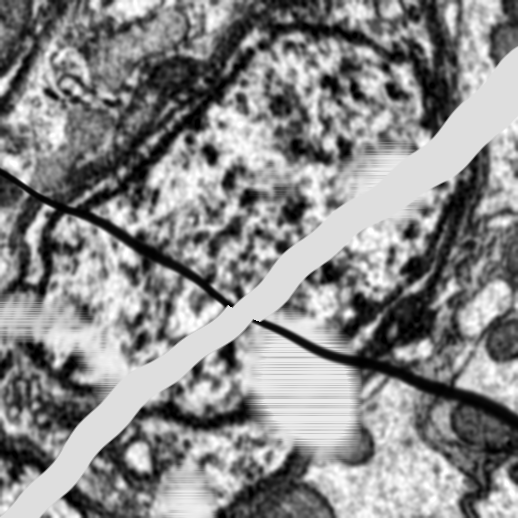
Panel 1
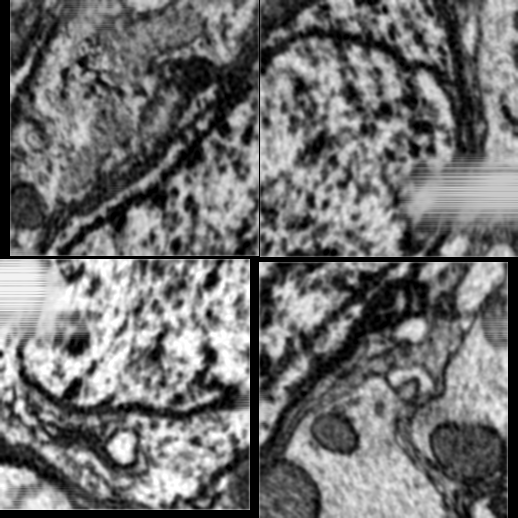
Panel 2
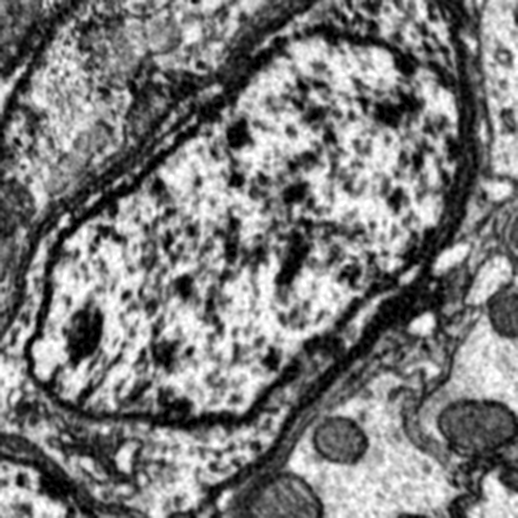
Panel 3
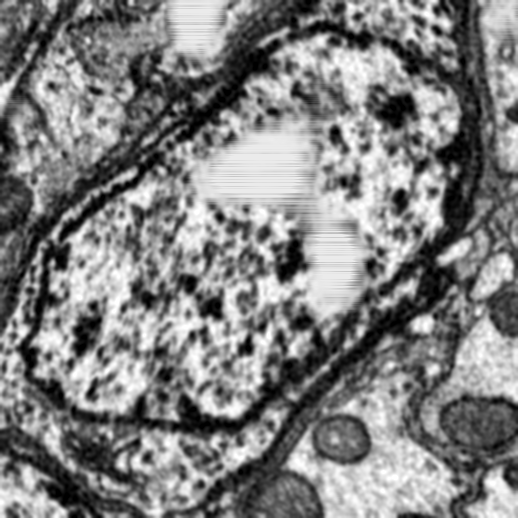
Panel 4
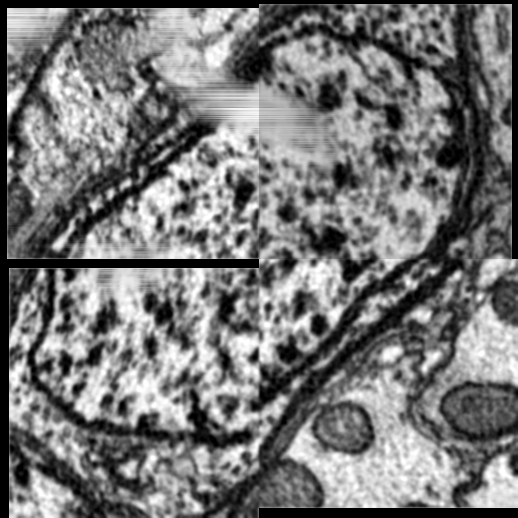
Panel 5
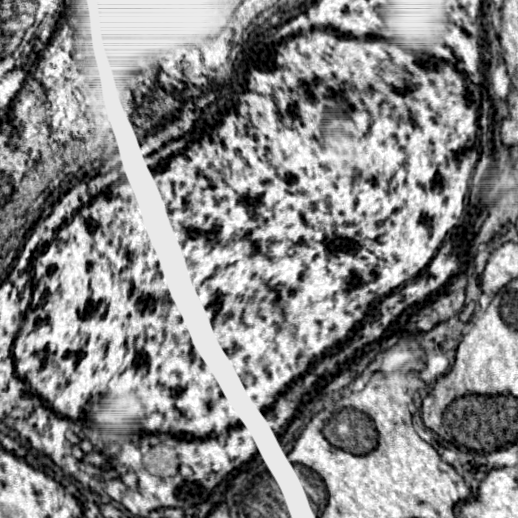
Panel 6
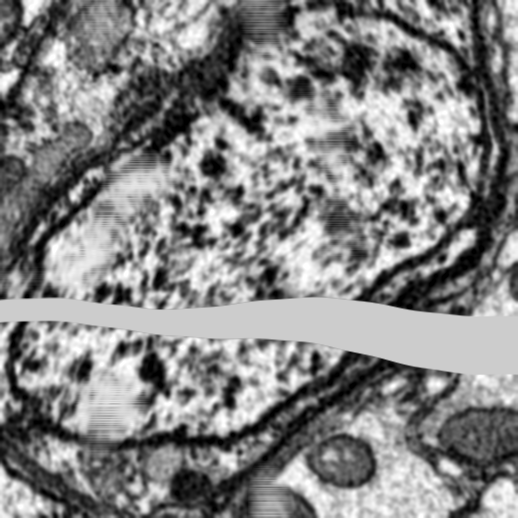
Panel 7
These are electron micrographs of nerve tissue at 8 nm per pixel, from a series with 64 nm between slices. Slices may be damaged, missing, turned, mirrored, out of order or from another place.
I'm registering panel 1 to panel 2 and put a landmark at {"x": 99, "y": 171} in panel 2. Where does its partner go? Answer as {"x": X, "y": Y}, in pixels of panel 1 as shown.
{"x": 72, "y": 167}

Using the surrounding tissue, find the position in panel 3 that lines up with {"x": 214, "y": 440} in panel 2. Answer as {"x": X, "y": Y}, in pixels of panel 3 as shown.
{"x": 216, "y": 454}

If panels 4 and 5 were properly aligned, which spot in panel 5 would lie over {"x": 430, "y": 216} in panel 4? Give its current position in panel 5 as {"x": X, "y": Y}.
{"x": 423, "y": 219}

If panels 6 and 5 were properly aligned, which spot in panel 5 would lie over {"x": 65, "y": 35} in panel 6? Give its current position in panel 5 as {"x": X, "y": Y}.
{"x": 69, "y": 42}

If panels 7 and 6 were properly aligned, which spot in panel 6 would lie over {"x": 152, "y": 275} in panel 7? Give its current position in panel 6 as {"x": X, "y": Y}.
{"x": 143, "y": 286}

